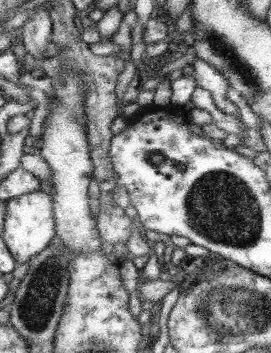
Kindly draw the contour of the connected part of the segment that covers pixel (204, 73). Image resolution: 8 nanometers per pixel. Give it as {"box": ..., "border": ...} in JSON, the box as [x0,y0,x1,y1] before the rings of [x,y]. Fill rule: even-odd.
{"box":[193,57,238,115],"border":[[[198,57],[194,59],[193,69],[197,85],[210,91],[216,107],[228,115],[235,115],[238,112],[238,107],[226,97],[226,92],[231,87],[222,72],[214,67],[214,64],[200,60]]]}

